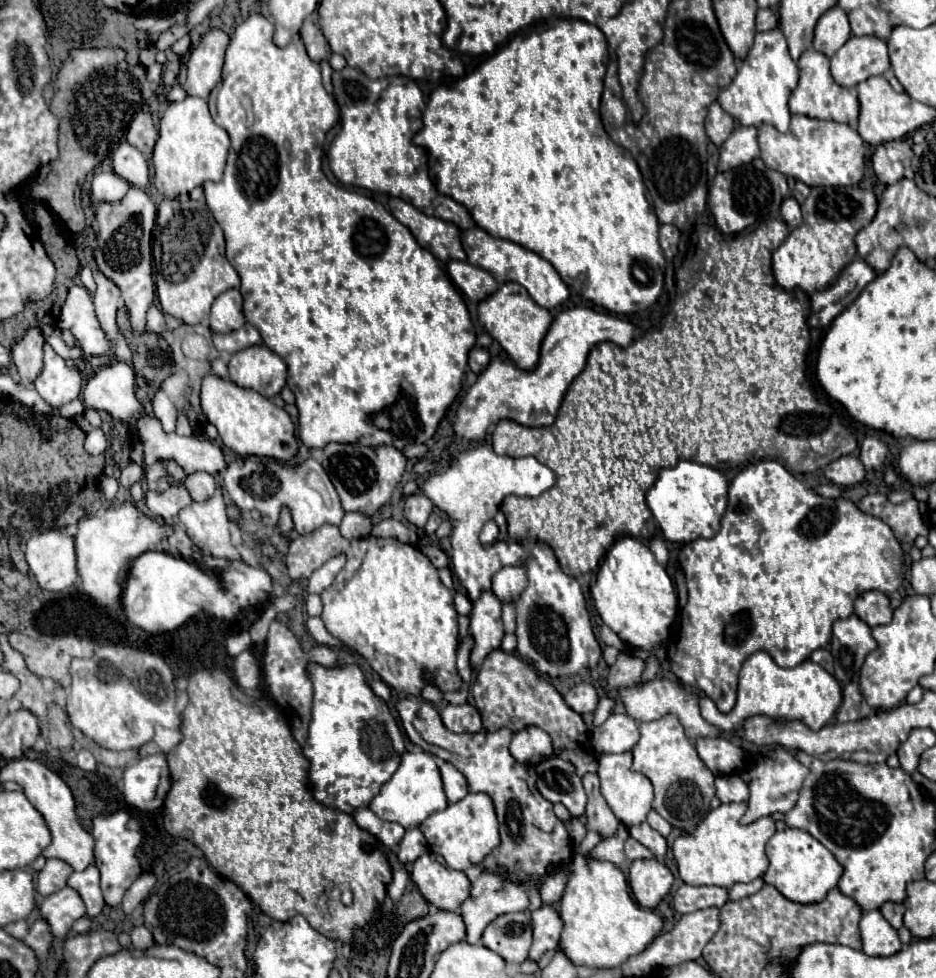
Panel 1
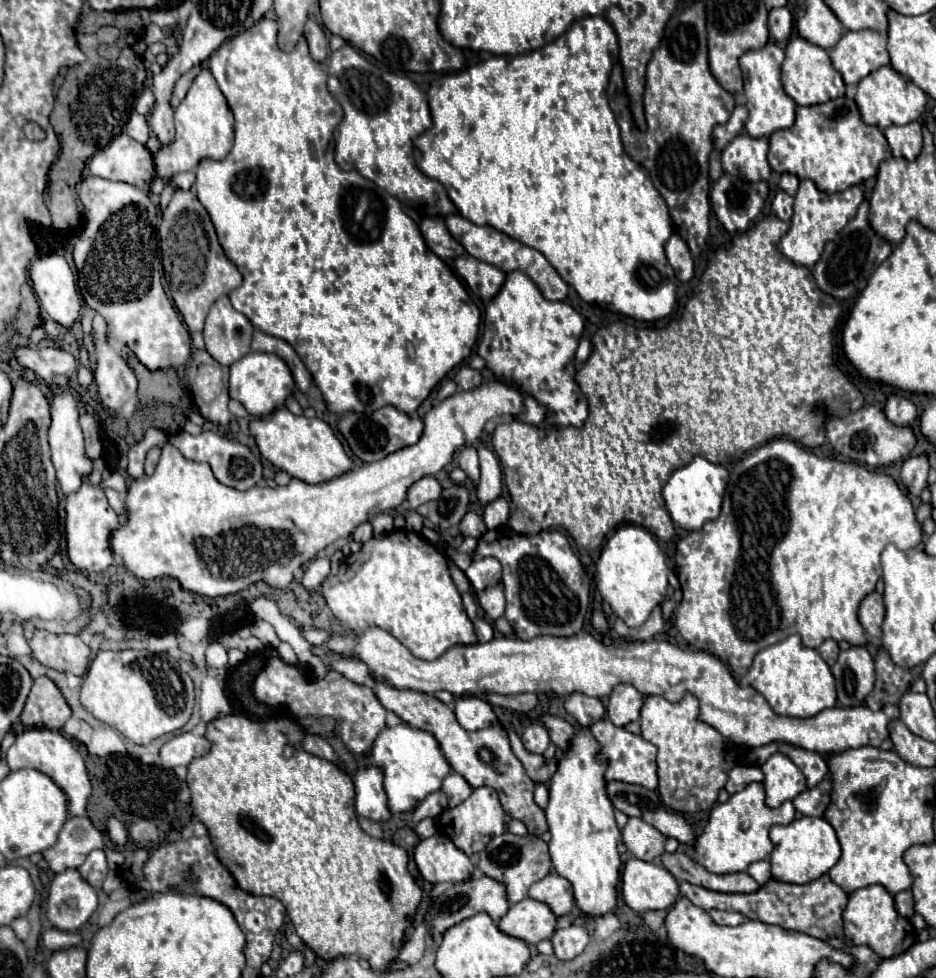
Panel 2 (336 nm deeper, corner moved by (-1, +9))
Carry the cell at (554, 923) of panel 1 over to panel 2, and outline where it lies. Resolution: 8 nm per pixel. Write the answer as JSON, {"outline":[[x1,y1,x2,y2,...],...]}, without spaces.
{"outline":[[551,872,543,880,535,882,529,888,529,896,535,900,541,900,551,906,555,916,563,916,573,910,573,888,571,882,561,878,559,874]]}

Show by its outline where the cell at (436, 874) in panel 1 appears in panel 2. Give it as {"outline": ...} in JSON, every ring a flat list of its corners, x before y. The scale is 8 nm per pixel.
{"outline":[[435,834,421,840,415,848,413,858,421,876,431,884,463,882,469,880,475,870,467,854,461,852,445,834]]}

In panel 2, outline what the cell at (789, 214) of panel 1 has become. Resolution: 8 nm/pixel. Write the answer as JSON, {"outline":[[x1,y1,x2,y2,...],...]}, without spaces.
{"outline":[[777,192,771,202,771,208,777,214,777,218,781,218,783,222,789,222,793,216,793,198,785,192]]}

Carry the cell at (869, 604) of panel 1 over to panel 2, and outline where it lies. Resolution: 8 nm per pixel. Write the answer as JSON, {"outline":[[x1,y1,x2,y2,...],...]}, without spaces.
{"outline":[[873,592,867,598,863,598,861,606,859,606,859,622,865,628,865,632,871,638,879,638,881,636,881,622,885,618,885,604,883,604,883,596]]}

